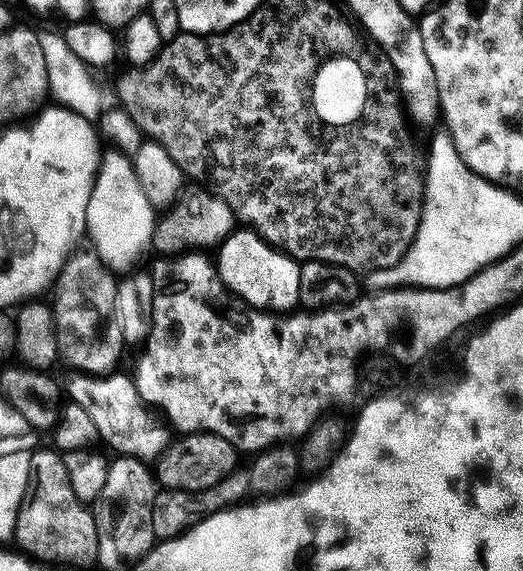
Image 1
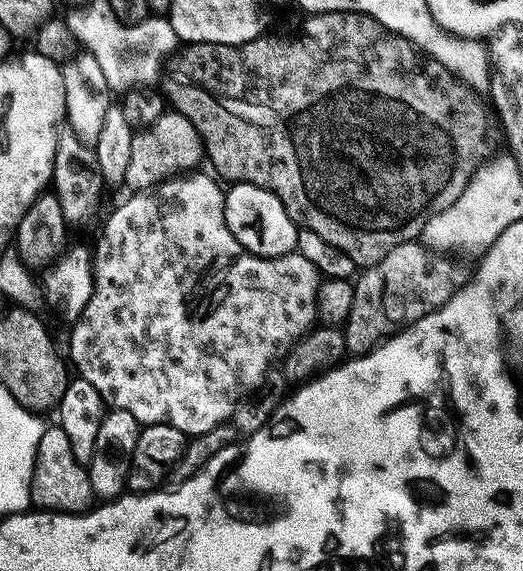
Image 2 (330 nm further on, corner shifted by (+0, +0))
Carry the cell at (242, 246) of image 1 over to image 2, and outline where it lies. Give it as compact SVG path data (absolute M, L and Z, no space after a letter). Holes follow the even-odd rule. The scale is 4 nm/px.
M232 184L224 194L224 209L230 234L234 234L241 248L251 256L278 258L296 251L300 228L290 214L286 214L286 206L282 206L275 192L262 190L262 186L253 184Z

